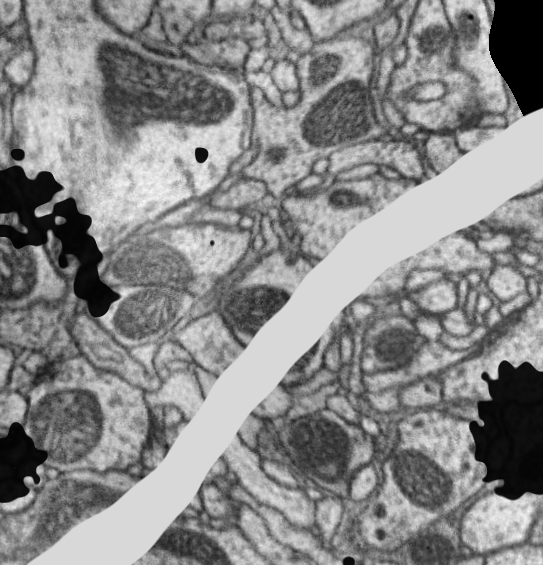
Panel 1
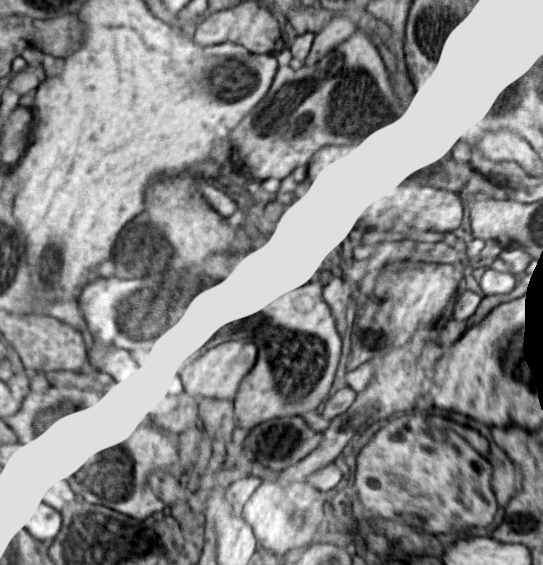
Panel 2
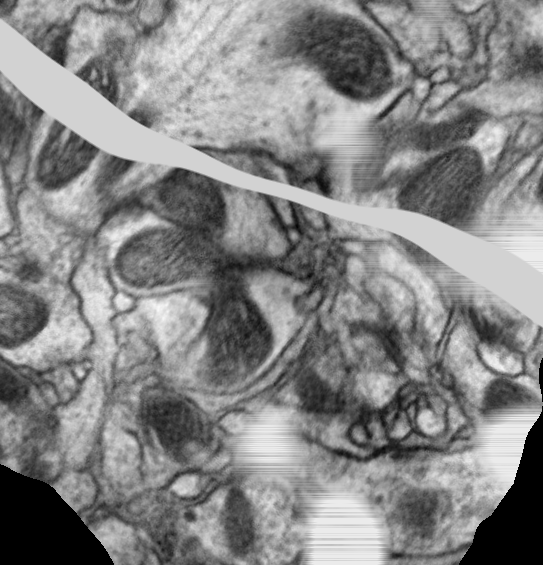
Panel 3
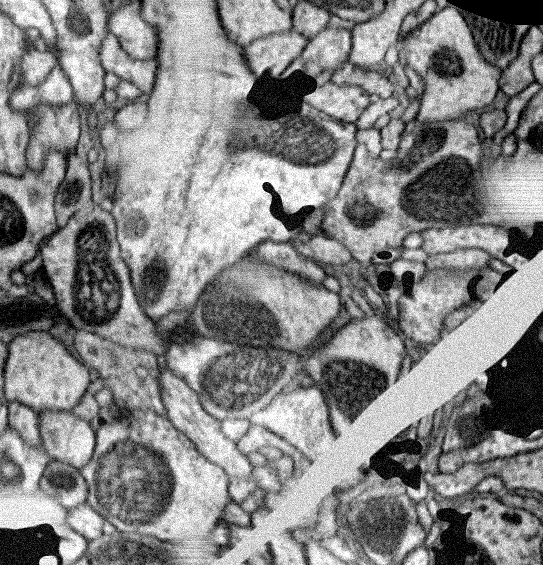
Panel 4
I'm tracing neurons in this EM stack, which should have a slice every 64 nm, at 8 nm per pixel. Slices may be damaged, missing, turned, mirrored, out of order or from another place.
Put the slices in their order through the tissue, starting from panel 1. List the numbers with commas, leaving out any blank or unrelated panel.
1, 4, 3, 2

